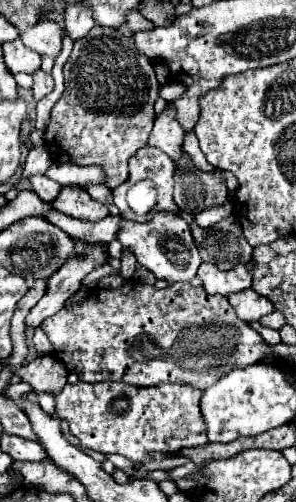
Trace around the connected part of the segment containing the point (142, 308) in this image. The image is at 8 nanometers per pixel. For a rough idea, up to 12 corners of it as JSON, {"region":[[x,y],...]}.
{"region":[[186,282],[48,318],[84,382],[206,390],[270,346]]}

